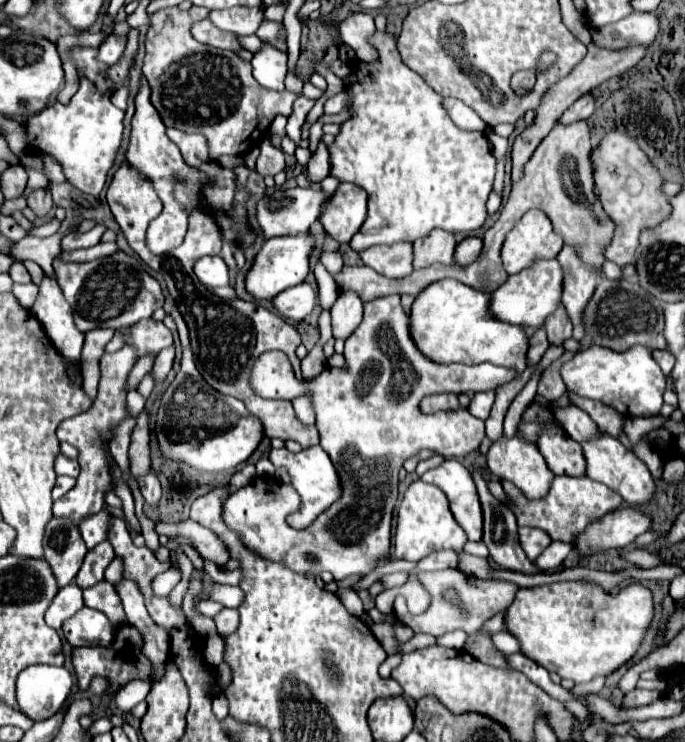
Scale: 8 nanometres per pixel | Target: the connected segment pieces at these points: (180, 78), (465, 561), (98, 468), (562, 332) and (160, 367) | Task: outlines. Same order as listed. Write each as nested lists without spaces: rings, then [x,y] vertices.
[[[177,6],[161,8],[149,14],[149,30],[145,34],[145,58],[143,58],[143,74],[151,86],[151,104],[161,114],[165,126],[173,126],[187,134],[203,134],[207,138],[209,148],[213,148],[213,160],[223,154],[237,154],[243,156],[249,148],[261,144],[265,134],[269,134],[269,126],[277,114],[289,116],[295,94],[293,92],[273,92],[263,88],[251,76],[251,64],[241,60],[231,50],[213,50],[211,46],[203,46],[197,42],[189,28],[193,22],[203,20],[209,16],[207,8],[193,6],[191,10],[179,10]]]
[[[457,550],[459,554],[459,566],[463,568],[463,572],[471,574],[471,576],[479,576],[479,578],[491,578],[491,562],[487,558],[477,558],[477,556],[469,556],[463,550]]]
[[[123,346],[113,354],[103,354],[99,364],[101,366],[99,392],[93,406],[83,414],[63,420],[63,424],[59,424],[57,428],[59,440],[69,442],[79,450],[77,460],[81,464],[81,474],[77,478],[77,484],[63,498],[53,502],[53,516],[65,516],[75,520],[75,524],[79,524],[83,516],[99,512],[105,504],[105,494],[113,490],[113,476],[111,476],[113,456],[109,452],[109,440],[111,440],[111,428],[123,422],[125,418],[131,418],[127,410],[127,376],[137,362],[135,350],[137,350],[135,346]]]
[[[559,304],[557,310],[551,316],[547,316],[547,320],[543,322],[543,328],[549,336],[549,342],[555,344],[555,346],[561,346],[561,342],[565,338],[571,338],[573,326],[571,326],[571,320],[569,320],[563,304]]]
[[[171,344],[169,348],[163,348],[163,350],[159,352],[157,360],[155,360],[153,374],[155,374],[157,382],[163,380],[163,378],[169,374],[169,370],[171,370],[171,366],[173,366],[173,360],[175,360],[175,344]]]

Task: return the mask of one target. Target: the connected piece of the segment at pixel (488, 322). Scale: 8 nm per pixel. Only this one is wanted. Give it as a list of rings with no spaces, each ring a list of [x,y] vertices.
[[[439,280],[429,284],[415,298],[409,314],[409,332],[415,348],[435,364],[481,364],[491,362],[495,366],[513,368],[523,374],[527,368],[529,338],[523,328],[497,322],[487,314],[491,292],[479,292],[467,288],[455,280]]]

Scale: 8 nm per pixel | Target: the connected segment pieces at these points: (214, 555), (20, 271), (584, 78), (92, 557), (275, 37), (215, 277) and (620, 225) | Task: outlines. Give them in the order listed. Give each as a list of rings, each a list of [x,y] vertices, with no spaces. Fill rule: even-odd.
[[[183,520],[183,522],[173,524],[173,526],[169,526],[169,524],[161,524],[161,526],[165,530],[173,528],[175,530],[173,534],[177,534],[177,536],[191,538],[195,548],[197,548],[197,552],[199,552],[199,556],[209,558],[215,564],[223,564],[223,562],[227,562],[231,558],[227,546],[219,540],[219,536],[215,532],[211,532],[209,528],[203,528],[201,524],[193,522],[193,520]]]
[[[15,260],[15,262],[13,262],[13,266],[11,266],[9,274],[11,274],[11,278],[13,278],[15,282],[29,282],[29,280],[31,280],[29,272],[25,270],[23,262],[19,262],[19,260]]]
[[[591,42],[587,48],[589,48],[589,52],[587,52],[587,56],[581,60],[581,64],[577,64],[577,66],[569,72],[569,76],[565,76],[559,84],[553,84],[553,86],[545,92],[541,104],[539,104],[537,110],[535,110],[537,114],[535,114],[533,124],[527,126],[527,128],[515,138],[513,150],[511,150],[511,158],[513,158],[511,182],[517,182],[517,180],[523,178],[523,166],[525,166],[525,162],[533,156],[535,148],[539,146],[539,142],[551,132],[551,128],[555,126],[555,122],[559,120],[559,116],[561,116],[579,96],[583,96],[583,94],[587,94],[589,90],[597,88],[599,84],[603,84],[603,82],[609,80],[611,76],[617,76],[617,74],[627,72],[627,70],[633,68],[633,66],[645,56],[645,52],[647,52],[645,46],[635,46],[635,48],[627,48],[627,50],[605,50],[605,48],[595,46],[593,42]]]
[[[109,542],[97,544],[93,550],[87,552],[85,562],[83,562],[83,566],[81,566],[75,582],[81,588],[95,586],[99,580],[103,580],[103,572],[111,564],[113,558],[115,558],[115,552],[113,552],[113,546]]]
[[[263,18],[261,26],[257,28],[255,34],[257,34],[263,42],[267,42],[267,44],[283,50],[283,52],[287,52],[287,44],[283,44],[283,42],[285,42],[285,38],[283,38],[285,28],[283,28],[281,22],[271,22],[271,20],[265,20],[265,18]]]
[[[203,256],[195,262],[195,274],[203,284],[209,286],[227,286],[229,270],[221,256]]]
[[[609,132],[599,150],[591,152],[595,182],[601,190],[601,204],[607,216],[615,222],[613,240],[603,250],[603,256],[619,266],[635,262],[635,244],[639,242],[639,232],[643,228],[655,226],[669,212],[667,196],[659,190],[661,176],[657,168],[649,162],[645,152],[637,146],[637,142],[621,132]]]

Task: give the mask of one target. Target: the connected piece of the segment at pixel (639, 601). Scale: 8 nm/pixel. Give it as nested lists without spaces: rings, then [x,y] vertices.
[[[555,582],[533,588],[519,588],[513,604],[505,610],[507,632],[519,640],[521,652],[559,674],[561,678],[571,678],[575,684],[589,682],[597,674],[611,674],[615,668],[625,664],[639,650],[643,634],[653,618],[653,598],[649,588],[641,584],[631,584],[619,590],[619,594],[605,594],[595,584],[583,582]]]

